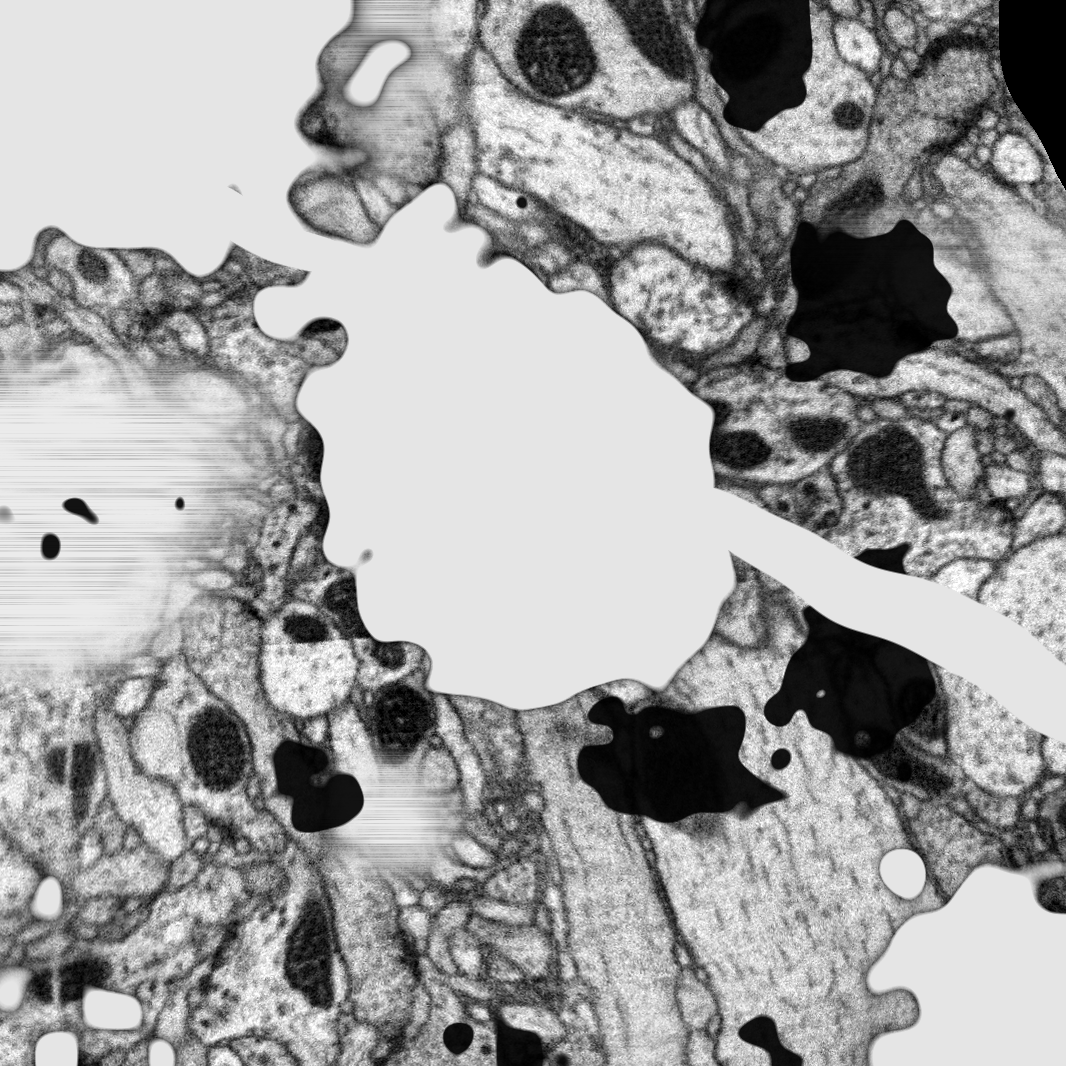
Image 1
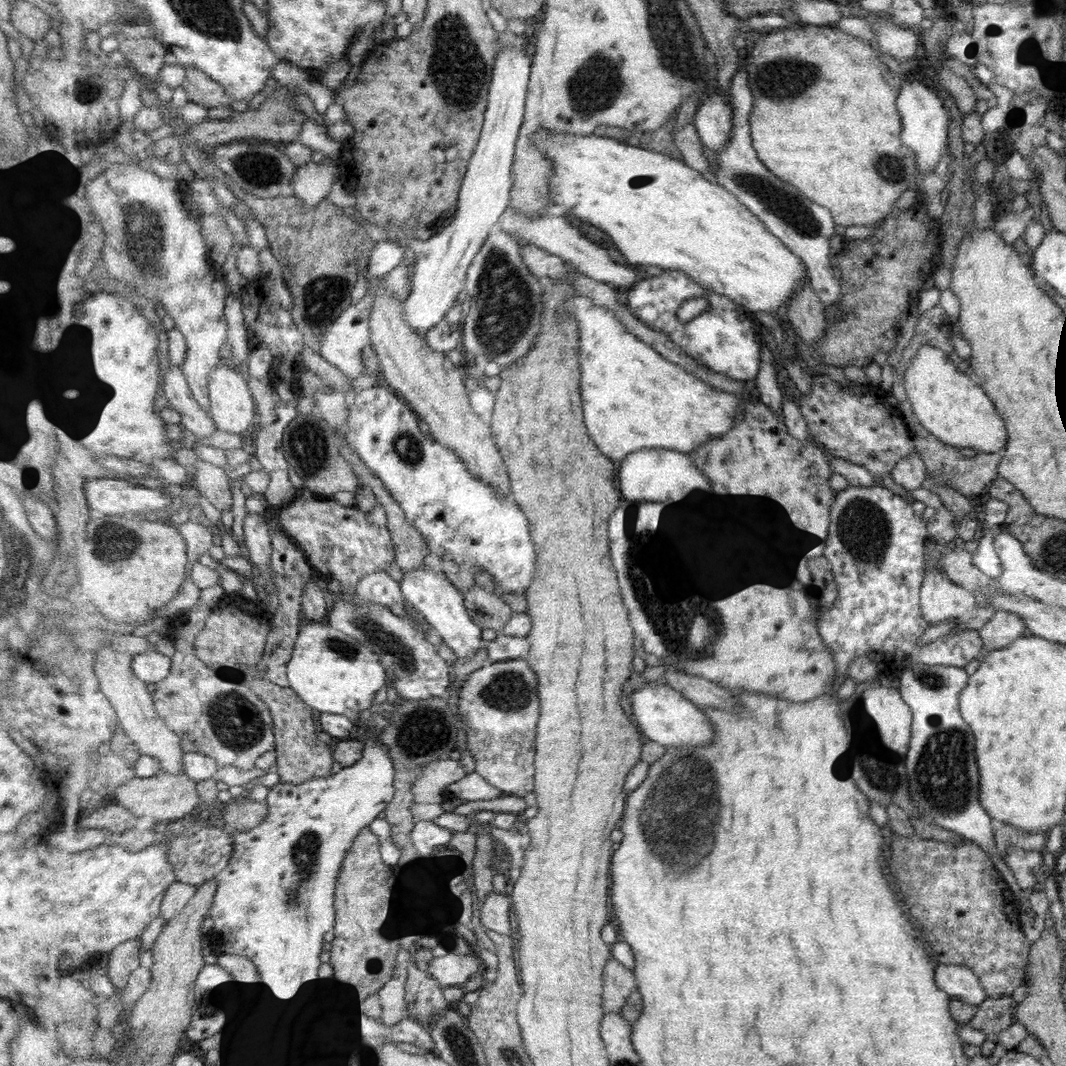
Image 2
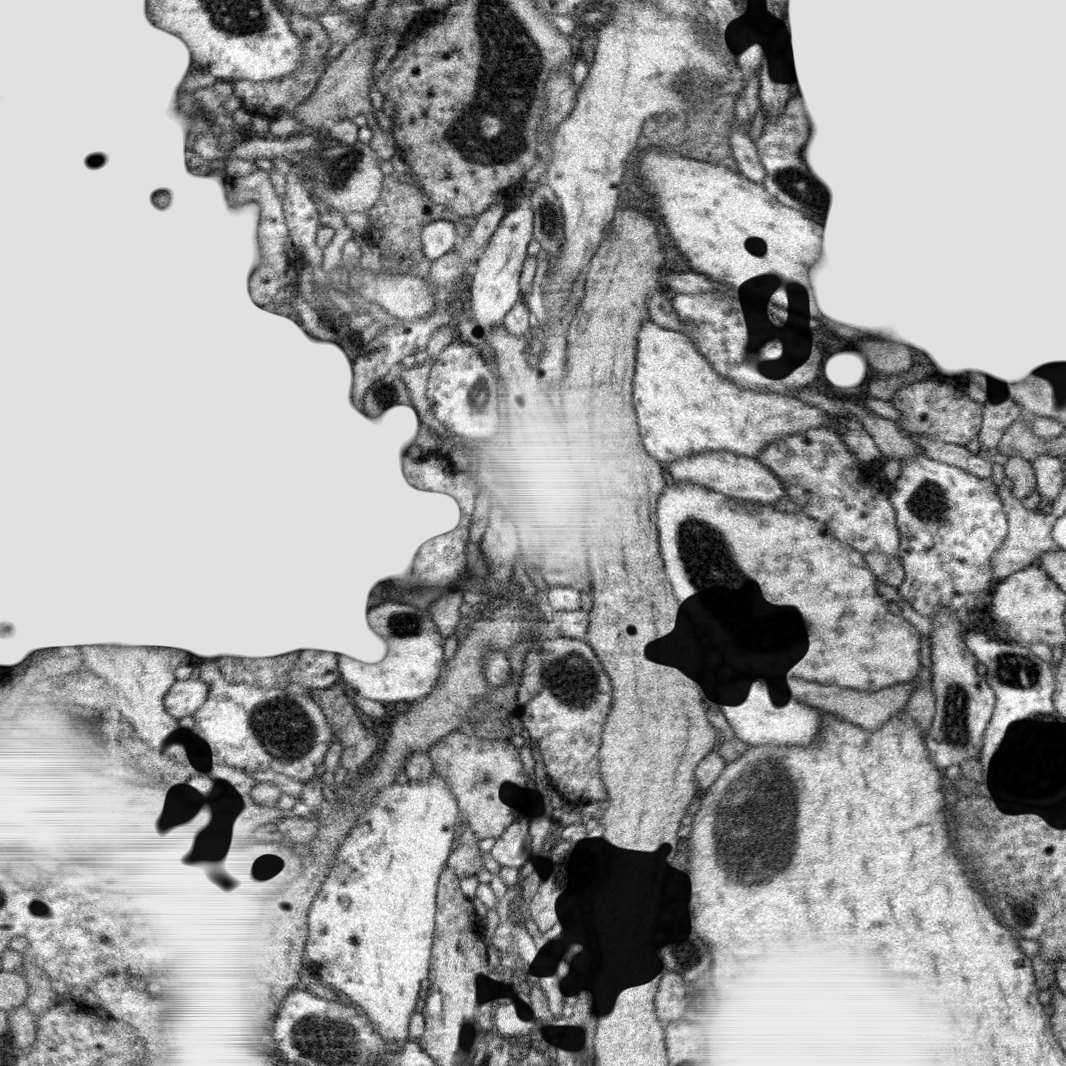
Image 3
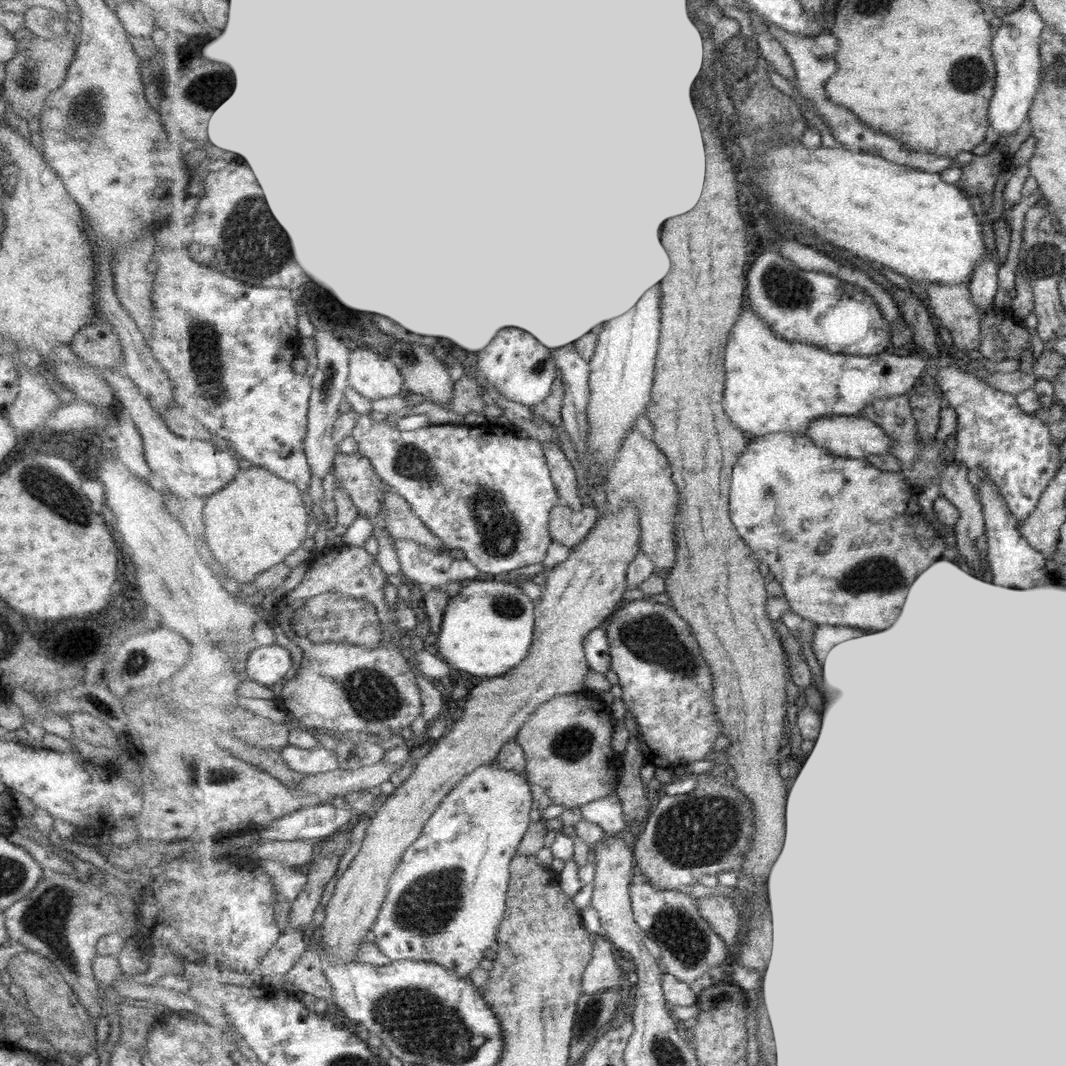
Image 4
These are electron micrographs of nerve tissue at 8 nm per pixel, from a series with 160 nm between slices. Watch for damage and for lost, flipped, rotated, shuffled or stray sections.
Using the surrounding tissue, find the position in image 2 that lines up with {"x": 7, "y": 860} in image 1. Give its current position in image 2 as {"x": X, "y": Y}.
{"x": 26, "y": 769}

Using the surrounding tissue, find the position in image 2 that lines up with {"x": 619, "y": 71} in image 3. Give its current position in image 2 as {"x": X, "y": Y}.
{"x": 566, "y": 78}

